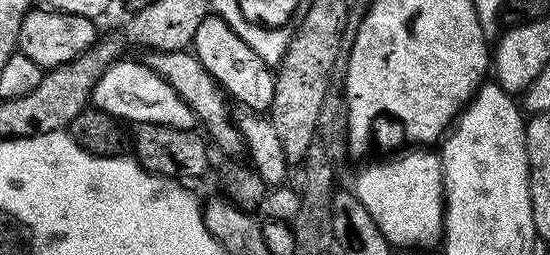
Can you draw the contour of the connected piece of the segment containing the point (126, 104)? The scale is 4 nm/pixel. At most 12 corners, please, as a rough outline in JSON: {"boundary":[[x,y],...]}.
{"boundary":[[116,60],[90,104],[123,123],[178,129],[194,111],[142,60]]}

